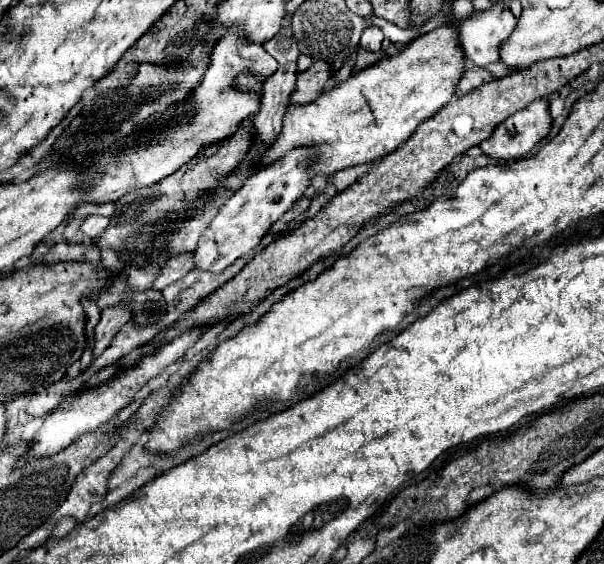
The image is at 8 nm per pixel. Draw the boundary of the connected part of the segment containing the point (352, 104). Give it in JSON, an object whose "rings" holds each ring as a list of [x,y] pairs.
{"rings":[[[449,21],[417,39],[413,39],[401,53],[393,57],[383,57],[375,65],[359,71],[357,75],[349,77],[343,83],[333,85],[329,91],[325,91],[321,97],[317,97],[309,105],[295,105],[287,111],[283,119],[283,131],[277,139],[277,143],[267,151],[267,157],[263,157],[261,165],[273,163],[275,159],[283,157],[289,149],[297,145],[317,145],[317,157],[313,165],[313,175],[321,173],[325,177],[333,175],[339,169],[355,167],[367,161],[377,161],[379,157],[385,157],[387,153],[395,151],[415,129],[431,119],[435,113],[439,113],[441,107],[445,107],[457,89],[457,83],[463,75],[463,49],[459,47],[459,27]]]}

